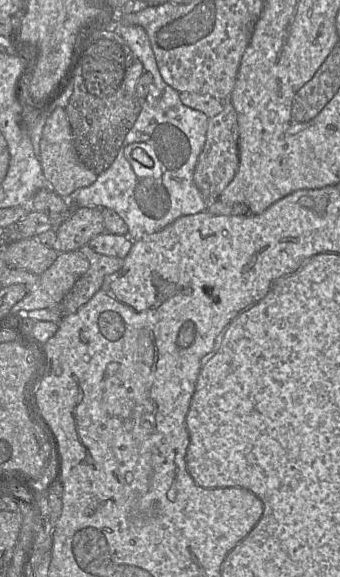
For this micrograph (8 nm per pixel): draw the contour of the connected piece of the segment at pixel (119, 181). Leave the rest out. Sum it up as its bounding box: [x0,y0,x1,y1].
[68,22,209,242]

